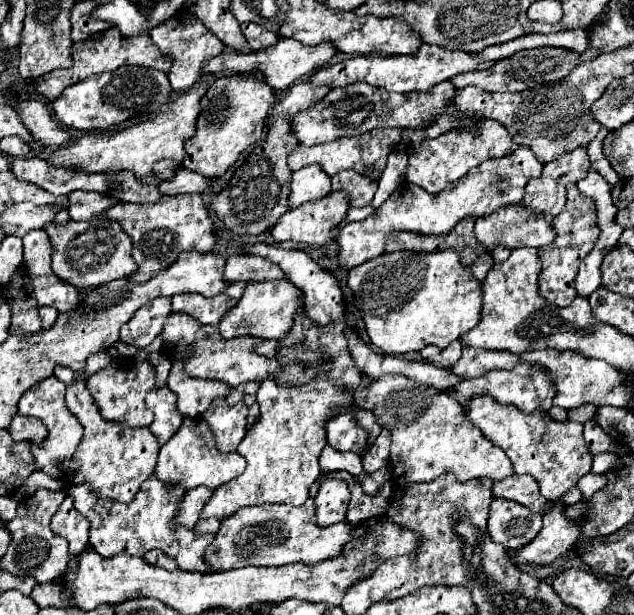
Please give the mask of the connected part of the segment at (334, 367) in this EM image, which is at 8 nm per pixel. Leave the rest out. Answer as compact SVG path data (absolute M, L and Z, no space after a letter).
M303 307L295 313L293 327L279 341L279 363L295 363L301 361L305 365L313 365L317 361L329 359L329 373L317 375L311 383L303 387L279 387L273 379L265 379L257 391L257 403L261 405L261 417L247 429L237 453L245 457L247 469L243 475L231 479L223 487L217 487L213 497L207 501L201 519L219 517L227 519L237 513L241 507L249 505L265 505L265 503L289 503L303 505L309 497L311 483L321 475L319 453L327 445L325 439L325 423L331 411L341 411L351 407L351 393L361 385L361 373L355 359L349 353L349 341L345 329L357 331L357 319L345 311L345 319L341 323L331 323L329 327L319 327L313 323Z

